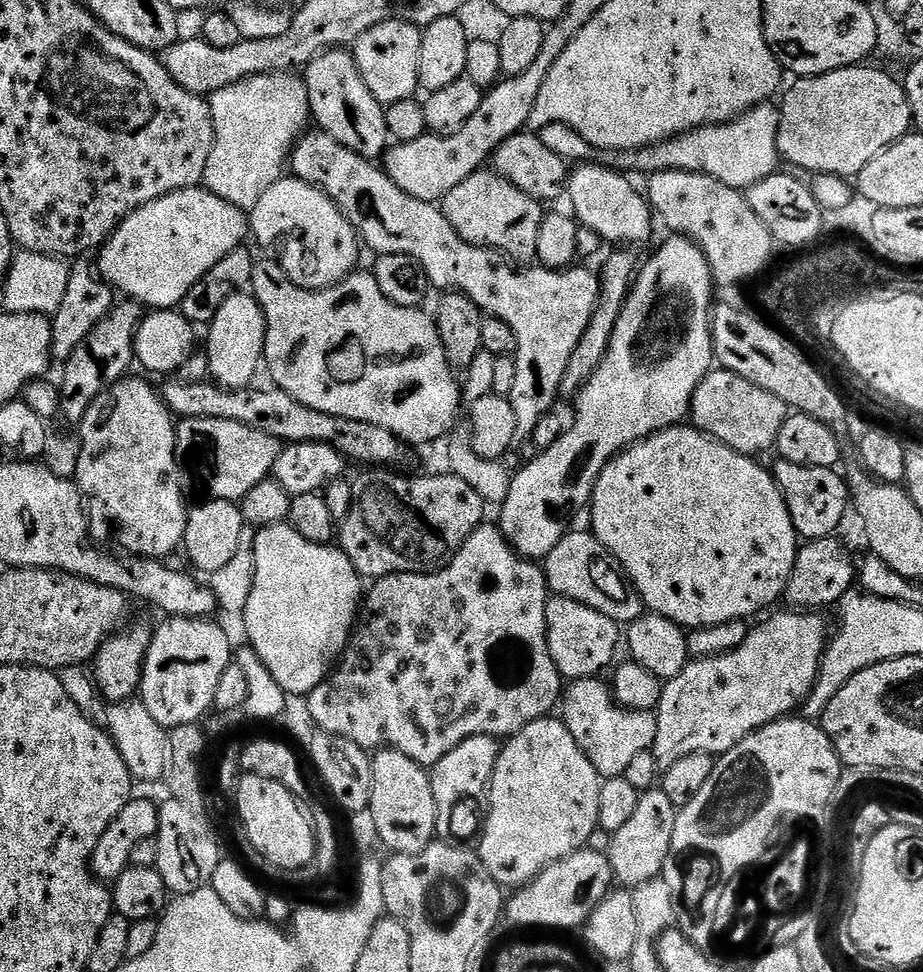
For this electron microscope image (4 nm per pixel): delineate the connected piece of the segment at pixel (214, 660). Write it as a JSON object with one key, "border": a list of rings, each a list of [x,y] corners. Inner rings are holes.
{"border":[[[174,616],[165,619],[165,624],[152,632],[152,640],[148,644],[148,653],[144,659],[144,673],[140,675],[138,699],[163,728],[171,730],[183,724],[195,724],[203,721],[202,718],[207,712],[213,711],[212,703],[218,681],[226,671],[226,666],[234,660],[234,644],[228,641],[227,634],[214,621],[212,618],[195,620]]]}

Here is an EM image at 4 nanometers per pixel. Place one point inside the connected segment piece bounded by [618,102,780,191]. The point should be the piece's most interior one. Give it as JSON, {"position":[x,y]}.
{"position":[741,153]}

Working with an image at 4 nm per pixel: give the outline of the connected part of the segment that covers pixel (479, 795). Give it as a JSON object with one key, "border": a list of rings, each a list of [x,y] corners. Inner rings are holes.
{"border":[[[475,736],[466,738],[446,758],[432,765],[432,789],[436,807],[436,834],[441,841],[463,845],[479,837],[486,815],[486,797],[490,791],[494,766],[500,757],[501,745],[497,737]]]}

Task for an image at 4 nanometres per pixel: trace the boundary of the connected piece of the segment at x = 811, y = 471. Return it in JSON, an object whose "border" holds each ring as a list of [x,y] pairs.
{"border":[[[782,459],[775,461],[776,484],[782,490],[790,518],[796,527],[797,537],[805,541],[821,540],[839,533],[844,515],[850,512],[850,489],[843,475],[836,468],[815,468],[814,466],[794,466]]]}

